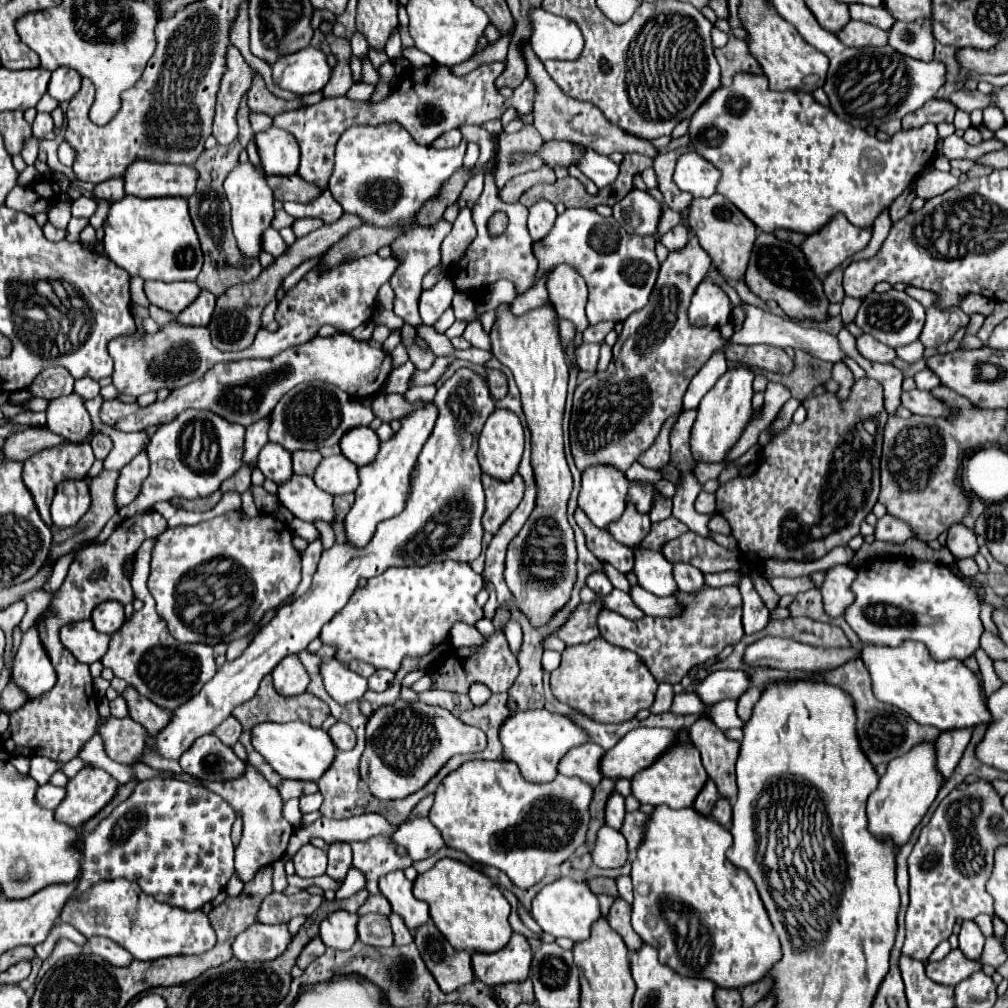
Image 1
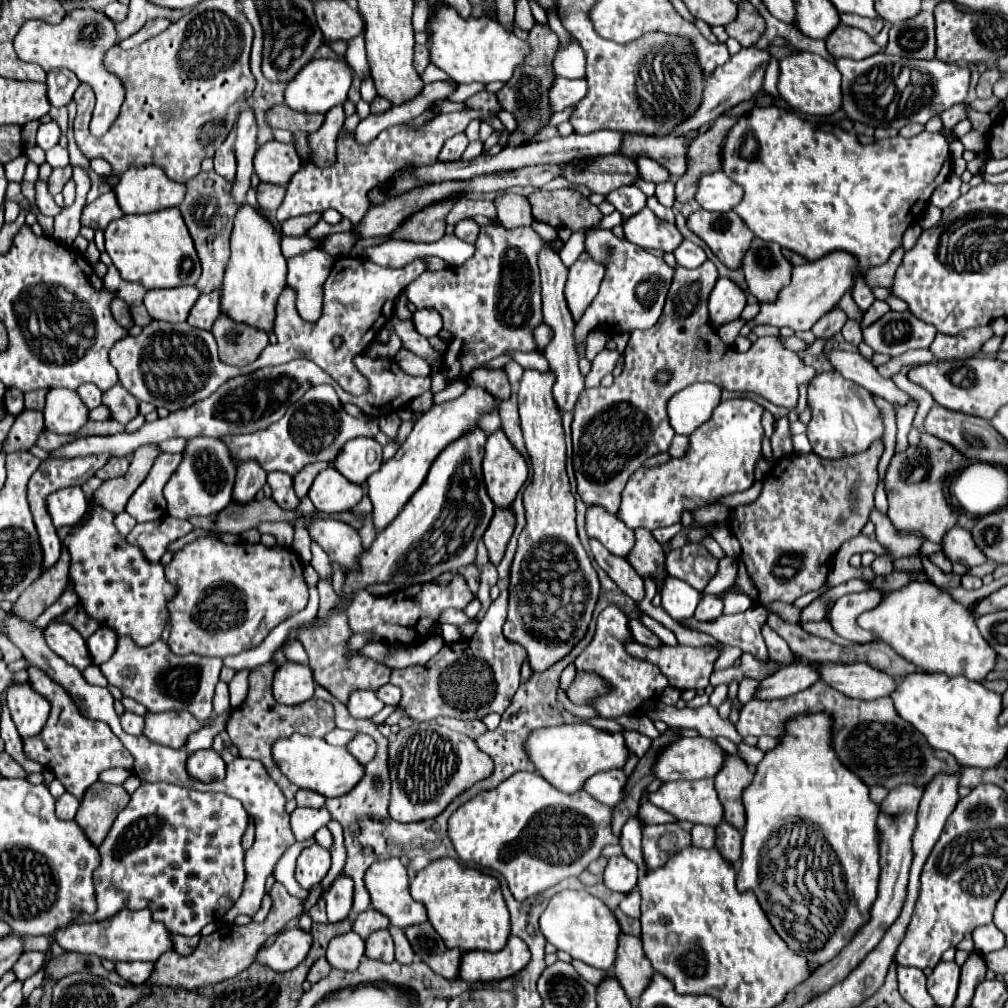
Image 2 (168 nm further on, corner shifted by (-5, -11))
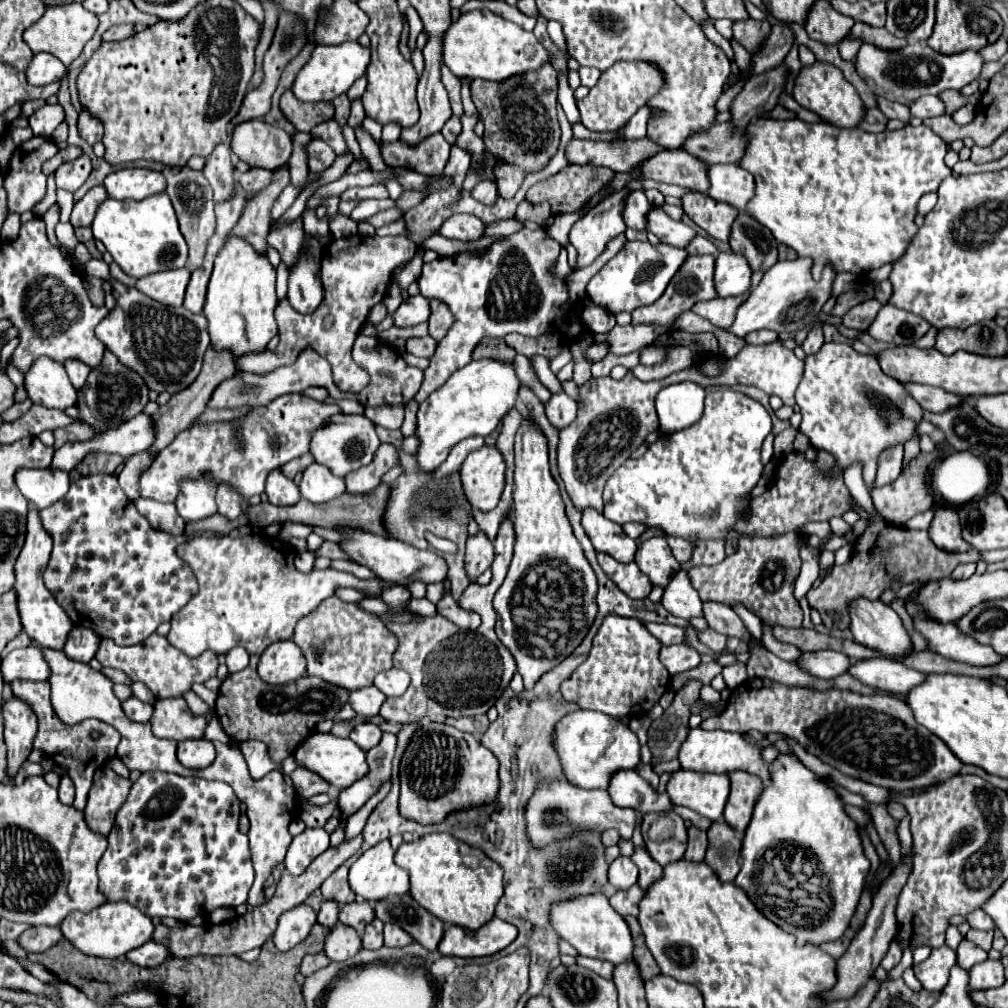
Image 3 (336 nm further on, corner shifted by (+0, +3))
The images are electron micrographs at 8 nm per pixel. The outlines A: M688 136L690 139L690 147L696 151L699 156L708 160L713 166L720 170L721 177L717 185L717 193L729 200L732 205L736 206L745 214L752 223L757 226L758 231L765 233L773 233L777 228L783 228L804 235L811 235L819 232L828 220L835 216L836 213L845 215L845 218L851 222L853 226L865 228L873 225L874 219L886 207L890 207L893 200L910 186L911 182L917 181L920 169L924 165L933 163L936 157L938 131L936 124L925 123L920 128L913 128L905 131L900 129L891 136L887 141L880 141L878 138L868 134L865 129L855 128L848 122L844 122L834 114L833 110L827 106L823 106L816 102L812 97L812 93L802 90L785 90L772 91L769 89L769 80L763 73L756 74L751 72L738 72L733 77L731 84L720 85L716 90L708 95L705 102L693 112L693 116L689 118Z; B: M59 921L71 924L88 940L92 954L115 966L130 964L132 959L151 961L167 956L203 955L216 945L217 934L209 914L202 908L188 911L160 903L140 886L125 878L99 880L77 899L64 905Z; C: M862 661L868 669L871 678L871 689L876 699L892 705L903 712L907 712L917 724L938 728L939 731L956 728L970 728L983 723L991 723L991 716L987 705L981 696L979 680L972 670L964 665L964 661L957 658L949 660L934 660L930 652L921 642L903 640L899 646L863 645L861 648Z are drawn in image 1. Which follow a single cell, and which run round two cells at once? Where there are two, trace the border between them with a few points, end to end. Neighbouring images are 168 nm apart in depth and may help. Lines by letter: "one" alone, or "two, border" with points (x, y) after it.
A: one
B: two, border (88, 938), (92, 935), (108, 937), (118, 943), (133, 958)
C: one

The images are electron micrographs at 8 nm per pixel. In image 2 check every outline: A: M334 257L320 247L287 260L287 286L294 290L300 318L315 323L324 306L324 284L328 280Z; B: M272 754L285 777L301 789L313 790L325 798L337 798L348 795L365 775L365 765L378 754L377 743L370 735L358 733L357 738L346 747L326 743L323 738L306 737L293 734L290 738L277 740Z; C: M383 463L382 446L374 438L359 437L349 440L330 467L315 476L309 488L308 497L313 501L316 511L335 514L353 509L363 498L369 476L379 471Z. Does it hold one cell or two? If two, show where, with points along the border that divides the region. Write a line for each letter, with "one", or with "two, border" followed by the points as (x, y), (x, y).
A: one
B: two, border (346, 747), (355, 757), (364, 766)
C: two, border (331, 464), (348, 480), (364, 486)

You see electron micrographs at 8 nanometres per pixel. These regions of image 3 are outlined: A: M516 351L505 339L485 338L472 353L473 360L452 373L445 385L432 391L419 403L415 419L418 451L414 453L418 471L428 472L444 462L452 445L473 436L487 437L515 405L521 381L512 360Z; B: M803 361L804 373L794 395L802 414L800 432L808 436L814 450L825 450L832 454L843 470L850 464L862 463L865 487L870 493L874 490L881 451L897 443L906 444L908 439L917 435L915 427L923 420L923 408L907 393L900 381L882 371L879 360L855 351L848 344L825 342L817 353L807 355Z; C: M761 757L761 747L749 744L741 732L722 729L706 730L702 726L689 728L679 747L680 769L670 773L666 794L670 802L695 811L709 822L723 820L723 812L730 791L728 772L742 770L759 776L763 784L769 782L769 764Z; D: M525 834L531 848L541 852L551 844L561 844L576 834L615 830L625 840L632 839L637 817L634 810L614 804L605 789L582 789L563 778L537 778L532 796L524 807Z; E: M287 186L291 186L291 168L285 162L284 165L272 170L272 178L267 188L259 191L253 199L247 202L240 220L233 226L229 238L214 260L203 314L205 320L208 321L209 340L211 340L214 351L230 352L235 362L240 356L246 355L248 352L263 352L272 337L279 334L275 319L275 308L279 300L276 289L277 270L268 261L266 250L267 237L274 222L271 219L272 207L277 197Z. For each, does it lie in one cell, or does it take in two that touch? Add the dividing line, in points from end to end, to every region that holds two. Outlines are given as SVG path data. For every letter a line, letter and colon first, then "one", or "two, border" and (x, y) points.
A: two, border (473, 360), (493, 358), (503, 362), (510, 362)
B: one
C: two, border (680, 768), (703, 771), (726, 774)
D: one
E: two, border (229, 236), (242, 236), (260, 252), (265, 254)

